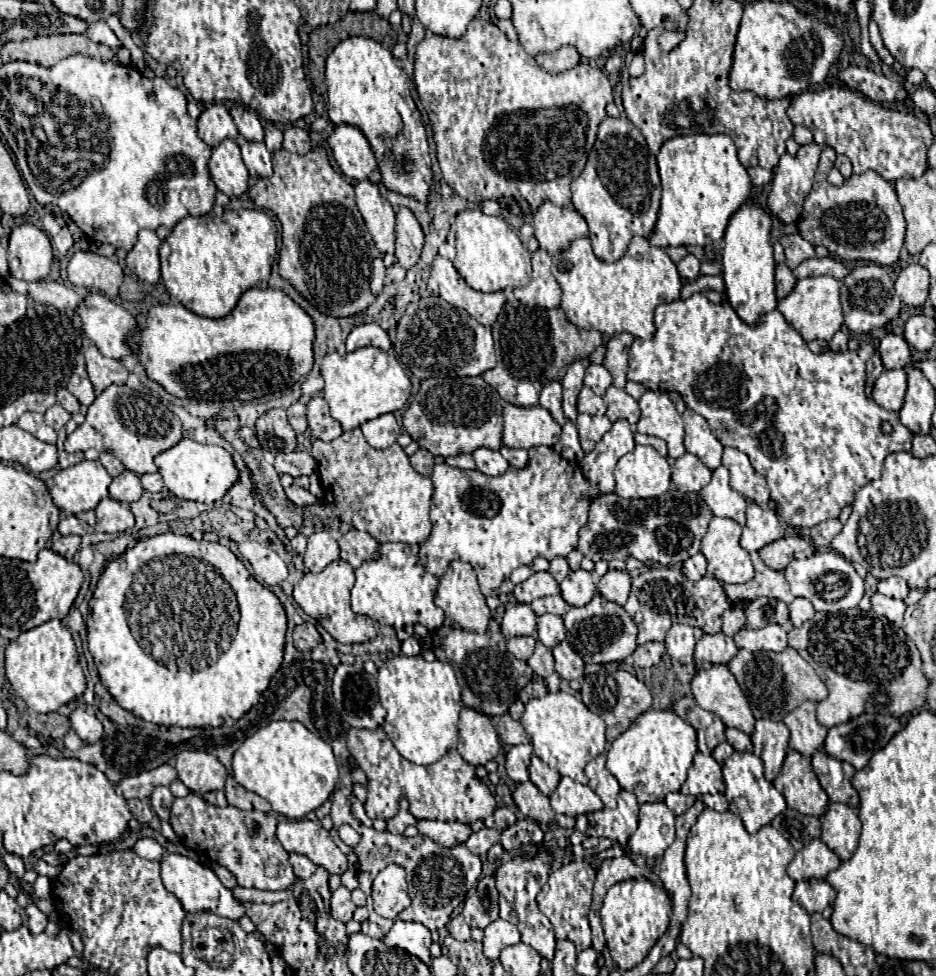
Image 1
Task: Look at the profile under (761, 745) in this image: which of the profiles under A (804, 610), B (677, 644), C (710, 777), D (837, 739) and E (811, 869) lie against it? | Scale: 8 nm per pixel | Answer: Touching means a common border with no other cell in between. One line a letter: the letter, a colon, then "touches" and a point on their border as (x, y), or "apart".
A: apart
B: apart
C: apart
D: apart
E: apart

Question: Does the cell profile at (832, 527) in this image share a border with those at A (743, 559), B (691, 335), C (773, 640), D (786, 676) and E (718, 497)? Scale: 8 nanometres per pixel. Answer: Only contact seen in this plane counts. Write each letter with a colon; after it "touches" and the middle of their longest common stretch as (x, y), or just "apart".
A: apart
B: touches (823, 520)
C: apart
D: apart
E: apart

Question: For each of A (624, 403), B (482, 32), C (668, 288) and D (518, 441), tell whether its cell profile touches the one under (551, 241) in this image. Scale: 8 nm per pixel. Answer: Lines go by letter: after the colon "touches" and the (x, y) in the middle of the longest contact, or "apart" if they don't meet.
A: apart
B: touches (551, 202)
C: touches (570, 242)
D: apart

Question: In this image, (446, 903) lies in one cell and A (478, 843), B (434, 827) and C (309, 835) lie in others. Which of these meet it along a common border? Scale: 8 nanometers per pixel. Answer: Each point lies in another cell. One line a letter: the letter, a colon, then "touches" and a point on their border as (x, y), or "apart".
A: touches (474, 852)
B: touches (439, 843)
C: touches (336, 844)

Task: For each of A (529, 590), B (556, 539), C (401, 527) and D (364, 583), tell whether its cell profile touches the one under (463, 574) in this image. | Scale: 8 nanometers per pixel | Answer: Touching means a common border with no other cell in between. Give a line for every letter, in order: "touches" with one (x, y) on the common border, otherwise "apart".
A: apart
B: touches (473, 570)
C: apart
D: touches (435, 603)

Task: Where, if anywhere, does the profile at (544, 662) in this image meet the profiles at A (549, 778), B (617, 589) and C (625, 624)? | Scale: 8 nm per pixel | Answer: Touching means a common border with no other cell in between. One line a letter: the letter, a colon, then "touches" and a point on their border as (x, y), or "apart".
A: apart
B: apart
C: apart

